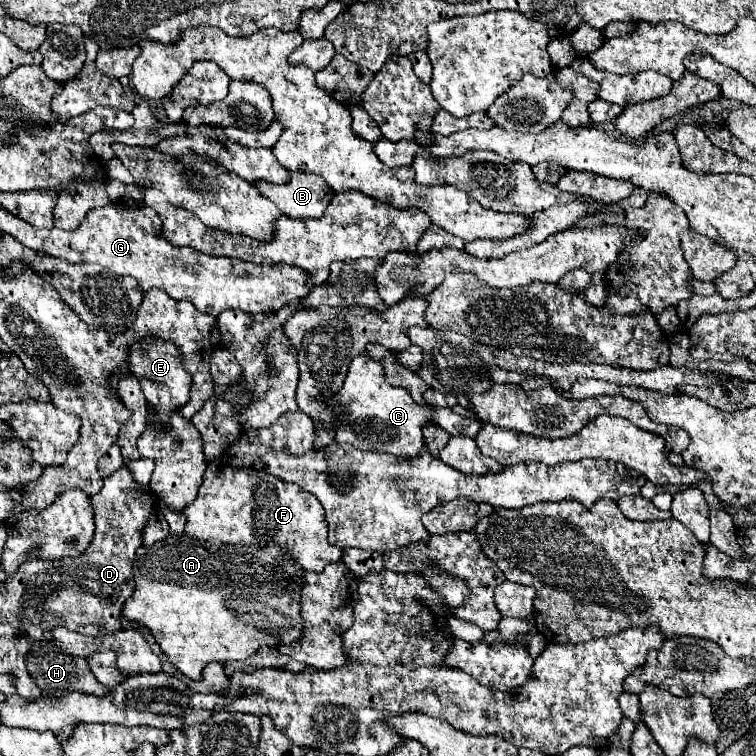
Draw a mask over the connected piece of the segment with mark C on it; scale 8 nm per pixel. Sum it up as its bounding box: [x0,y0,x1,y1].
[318,355,480,457]

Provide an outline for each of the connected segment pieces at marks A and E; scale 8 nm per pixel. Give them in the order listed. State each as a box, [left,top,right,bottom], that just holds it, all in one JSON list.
[[122,535,302,679],[128,335,192,427]]

